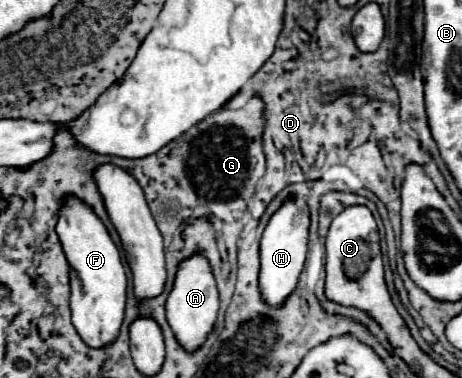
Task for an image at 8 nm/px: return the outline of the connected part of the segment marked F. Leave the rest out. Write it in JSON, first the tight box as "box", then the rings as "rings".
{"box":[56,197,126,347],"rings":[[[68,197],[64,209],[60,211],[56,233],[70,263],[72,323],[88,347],[108,347],[118,337],[126,305],[126,275],[120,253],[104,223],[84,201],[76,197]]]}

